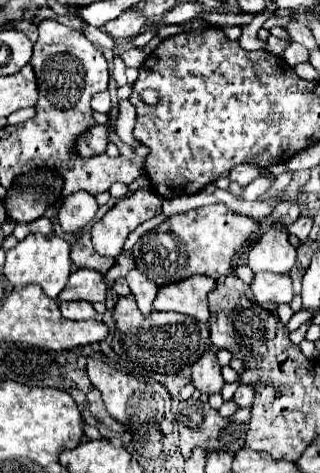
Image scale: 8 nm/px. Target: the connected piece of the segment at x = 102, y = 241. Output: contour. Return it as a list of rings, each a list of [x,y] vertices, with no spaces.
[[[149,187],[137,189],[125,199],[119,199],[111,211],[93,223],[93,247],[99,255],[117,257],[123,251],[127,235],[147,219],[161,213],[163,199]]]

